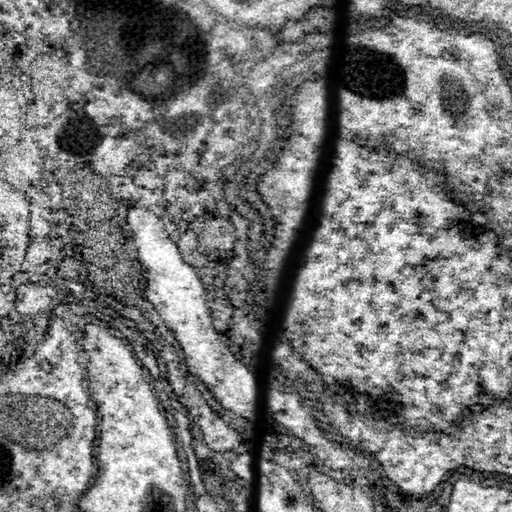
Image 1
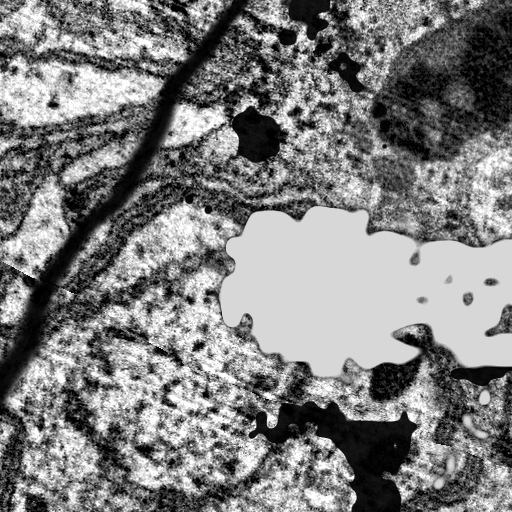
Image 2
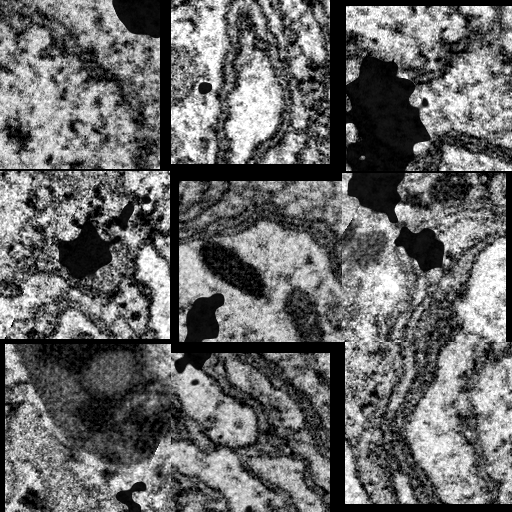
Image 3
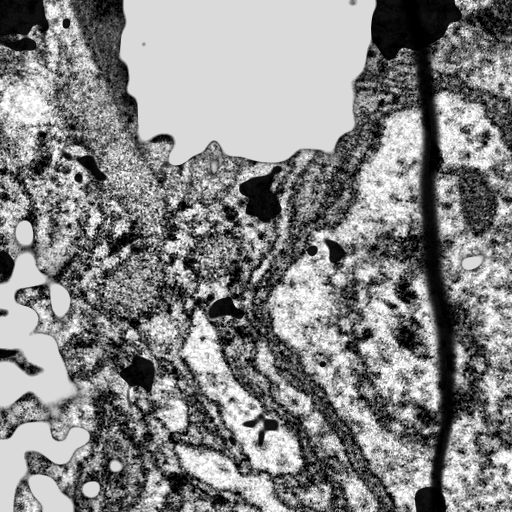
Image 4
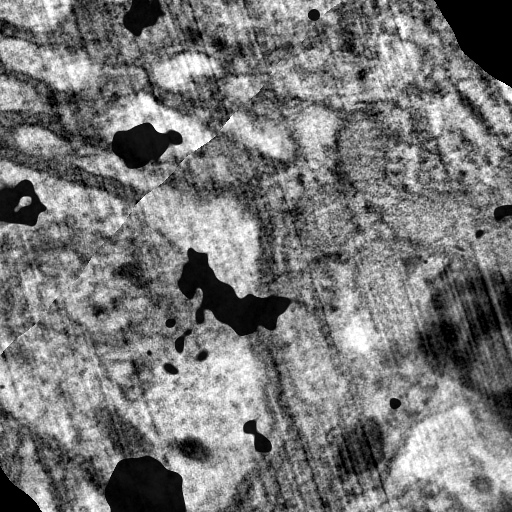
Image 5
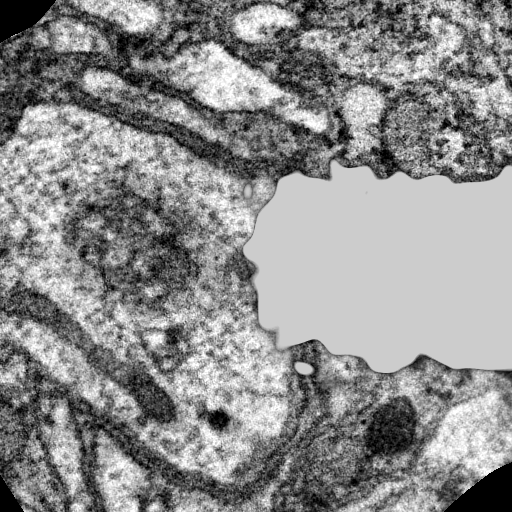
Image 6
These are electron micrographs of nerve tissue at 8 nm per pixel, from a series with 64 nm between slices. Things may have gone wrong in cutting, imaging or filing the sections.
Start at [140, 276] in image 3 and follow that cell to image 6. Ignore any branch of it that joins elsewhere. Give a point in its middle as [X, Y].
[209, 73]

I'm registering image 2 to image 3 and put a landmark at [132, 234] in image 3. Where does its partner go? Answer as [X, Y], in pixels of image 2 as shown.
[228, 109]

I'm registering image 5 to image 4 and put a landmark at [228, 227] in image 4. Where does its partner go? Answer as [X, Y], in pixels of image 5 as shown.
[332, 246]

